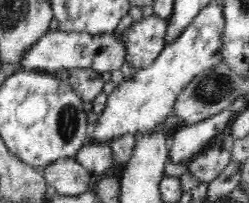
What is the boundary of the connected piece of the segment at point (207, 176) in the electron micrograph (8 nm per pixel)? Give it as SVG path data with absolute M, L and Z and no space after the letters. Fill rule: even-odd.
M219 148L198 154L186 166L186 172L193 174L199 182L210 183L232 160L232 151ZM196 157L196 160L195 160Z

